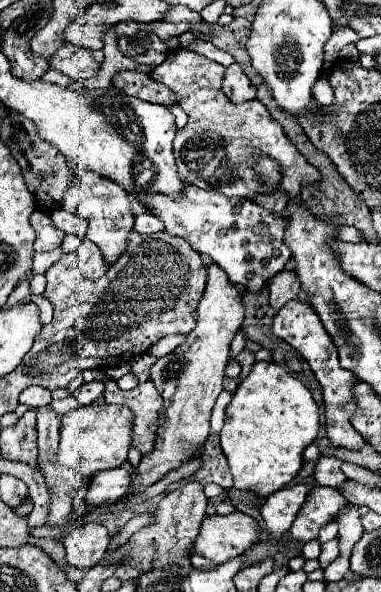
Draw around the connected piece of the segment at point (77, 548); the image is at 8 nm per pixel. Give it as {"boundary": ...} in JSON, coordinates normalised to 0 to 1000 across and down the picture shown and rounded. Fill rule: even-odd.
{"boundary":[[[218,887],[181,900],[181,907],[171,910],[181,951],[223,965],[276,941],[281,921],[286,900],[270,887]]]}

